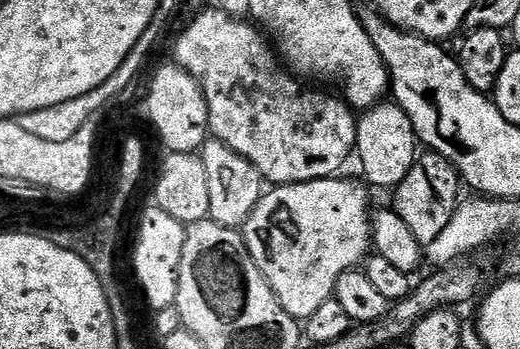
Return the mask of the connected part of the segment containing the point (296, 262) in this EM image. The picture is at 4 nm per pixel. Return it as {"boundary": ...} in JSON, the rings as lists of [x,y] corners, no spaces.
{"boundary":[[[329,178],[326,180],[311,180],[310,182],[306,182],[305,184],[282,184],[282,185],[273,187],[271,190],[265,191],[264,195],[260,197],[258,206],[256,207],[256,209],[253,210],[248,221],[246,221],[244,223],[244,225],[242,226],[242,235],[244,238],[244,244],[248,247],[248,253],[250,254],[250,258],[254,258],[254,266],[258,266],[258,270],[262,270],[262,278],[266,278],[266,282],[270,286],[270,290],[274,290],[274,294],[278,298],[278,302],[282,302],[282,306],[286,310],[286,314],[290,314],[292,317],[295,318],[295,320],[297,320],[297,322],[307,322],[307,320],[310,318],[310,316],[312,314],[314,314],[314,312],[316,310],[318,310],[318,308],[320,306],[322,306],[322,304],[324,302],[326,302],[327,300],[333,299],[333,296],[334,296],[334,293],[336,290],[336,283],[338,282],[338,278],[344,272],[353,271],[353,269],[355,269],[357,267],[357,265],[359,265],[356,263],[358,263],[360,259],[361,259],[360,260],[360,263],[361,263],[361,261],[363,261],[365,259],[365,257],[367,257],[369,255],[370,249],[372,248],[372,237],[374,235],[374,224],[373,224],[373,221],[370,219],[370,212],[369,212],[369,216],[368,216],[368,196],[366,193],[363,192],[362,189],[359,188],[358,185],[351,184],[351,182],[348,180],[340,180],[340,179],[341,178]]]}

